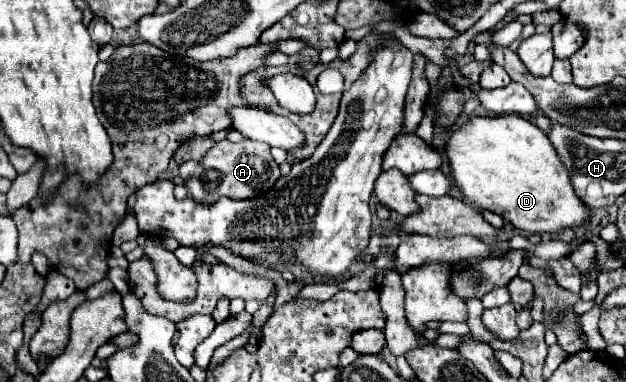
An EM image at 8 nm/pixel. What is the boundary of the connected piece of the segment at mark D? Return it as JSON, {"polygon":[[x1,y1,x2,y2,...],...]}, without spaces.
{"polygon":[[503,114,493,118,473,116,463,124,455,124,447,134,445,154,451,168,451,178,455,180,461,198,481,210,499,214,519,230,531,234,557,232,563,228,575,228,577,224,583,224,589,218,589,210,581,206,581,200,573,192,569,184,569,172,559,162,547,134,519,114]]}

